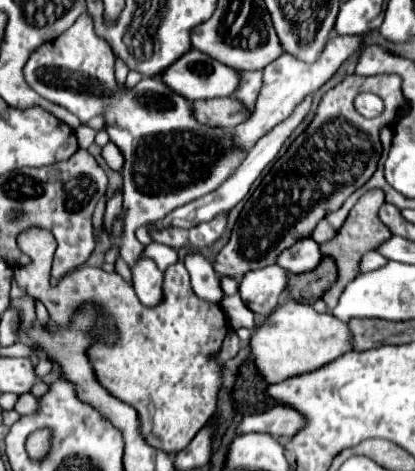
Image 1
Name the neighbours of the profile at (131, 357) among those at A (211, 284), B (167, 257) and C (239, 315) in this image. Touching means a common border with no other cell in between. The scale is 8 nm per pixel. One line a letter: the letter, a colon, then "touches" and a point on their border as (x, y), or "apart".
A: touches (192, 288)
B: touches (170, 266)
C: touches (225, 316)

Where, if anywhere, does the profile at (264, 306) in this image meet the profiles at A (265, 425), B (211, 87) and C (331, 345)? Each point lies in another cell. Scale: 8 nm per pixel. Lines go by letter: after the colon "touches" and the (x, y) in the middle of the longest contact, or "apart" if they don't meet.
A: apart
B: apart
C: touches (272, 311)

